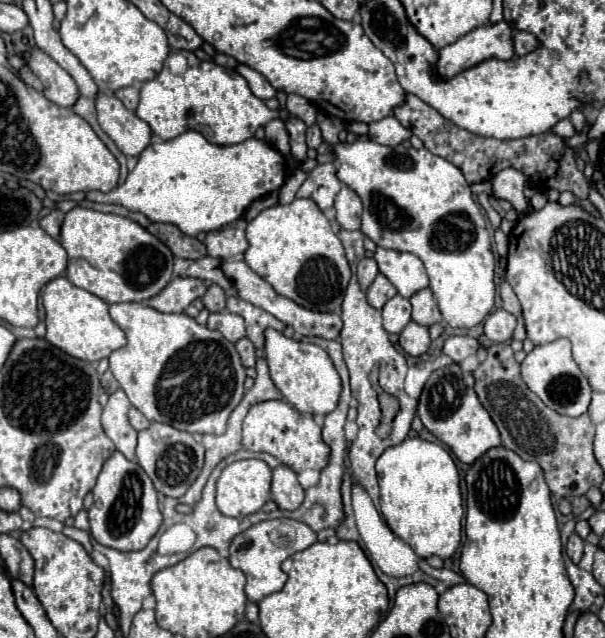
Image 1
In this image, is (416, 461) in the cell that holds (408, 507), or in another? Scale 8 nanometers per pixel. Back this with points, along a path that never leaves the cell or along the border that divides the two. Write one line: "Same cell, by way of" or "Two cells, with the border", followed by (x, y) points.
Same cell, by way of (411, 507), (413, 480)

